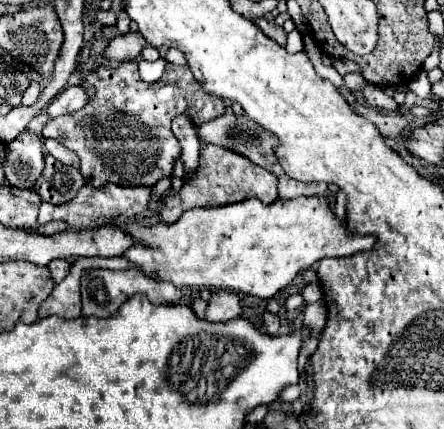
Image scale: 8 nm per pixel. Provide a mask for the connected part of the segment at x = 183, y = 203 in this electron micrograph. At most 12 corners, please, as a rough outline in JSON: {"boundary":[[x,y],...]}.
{"boundary":[[224,147],[200,149],[196,175],[162,195],[174,223],[194,207],[250,197],[270,205],[278,179]]}

